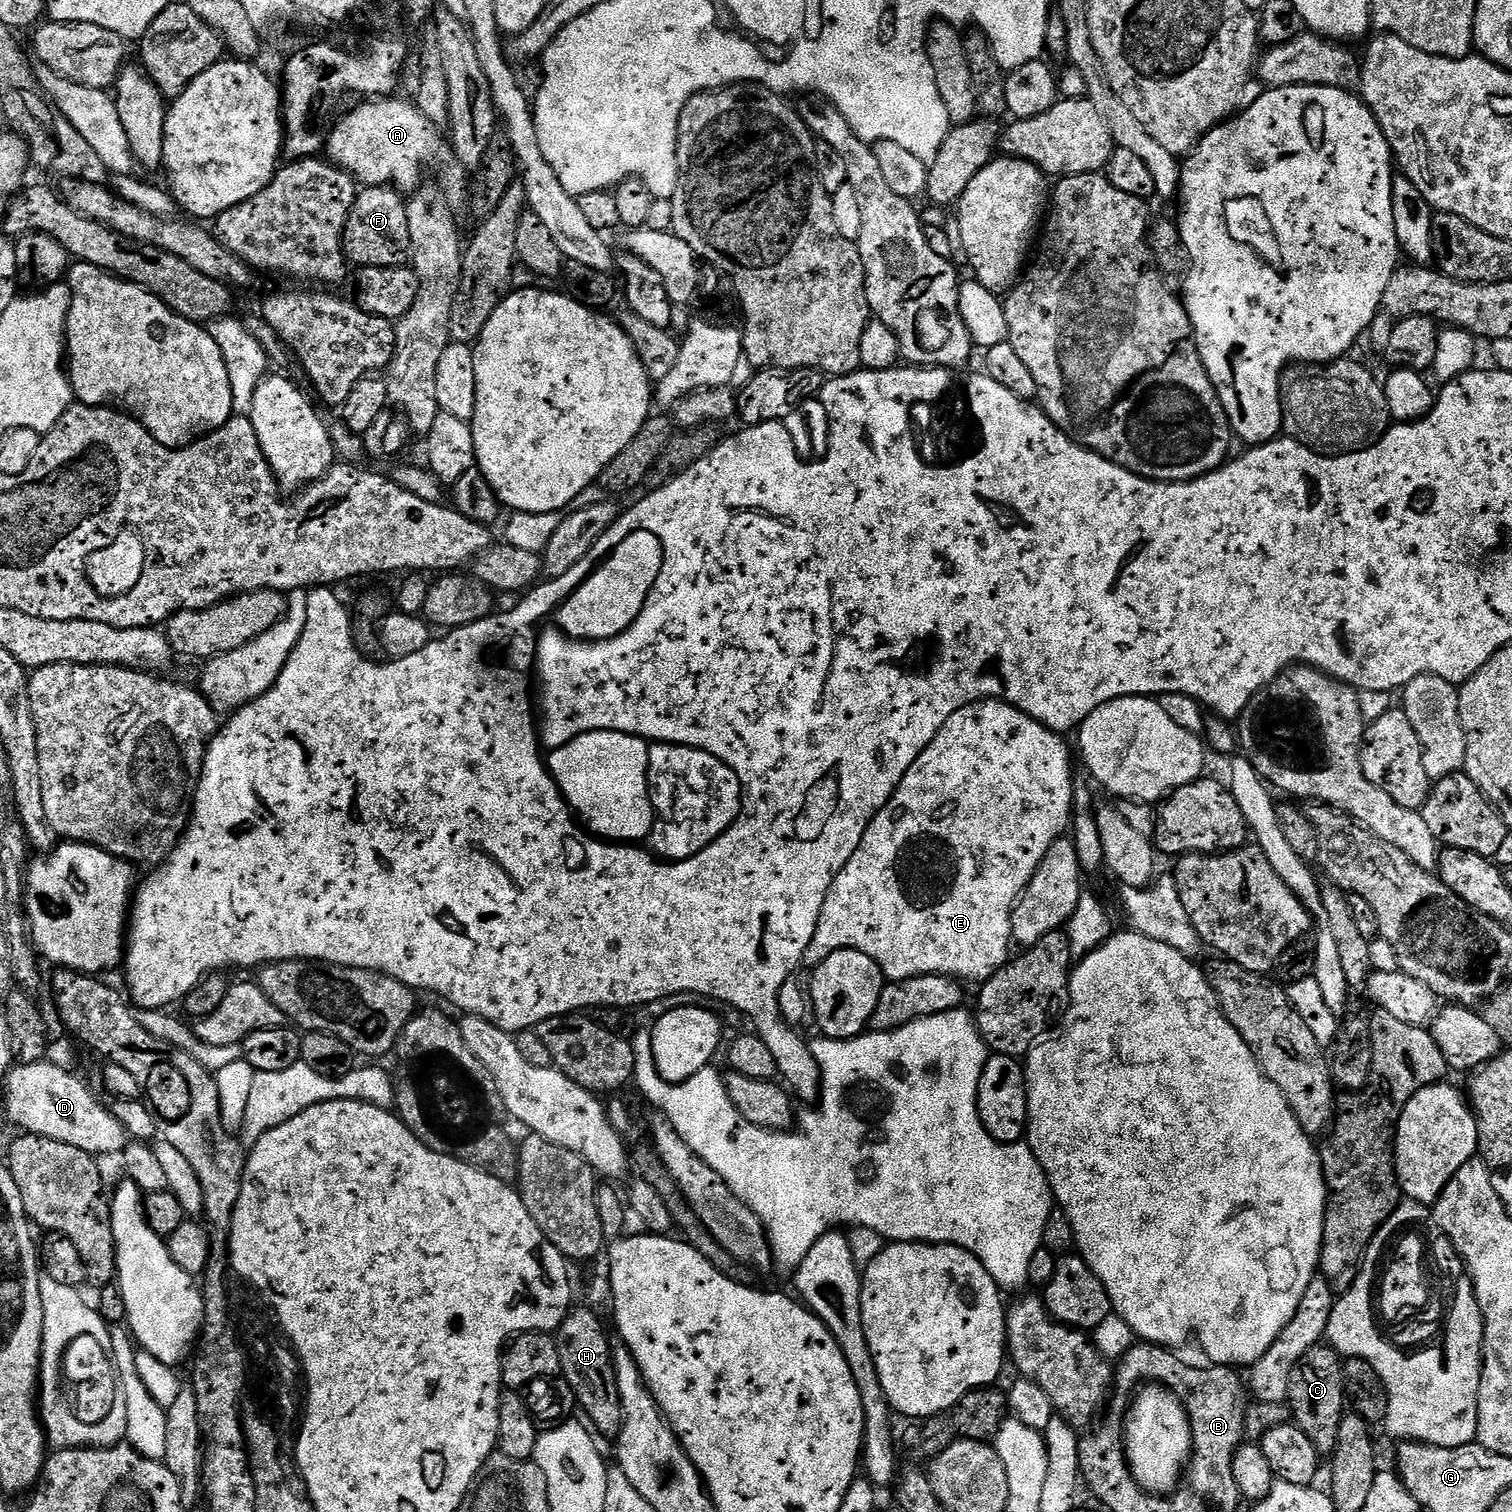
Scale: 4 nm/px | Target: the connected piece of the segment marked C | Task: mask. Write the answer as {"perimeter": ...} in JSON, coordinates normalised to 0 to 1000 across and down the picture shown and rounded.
{"perimeter":[[[874,888],[867,891],[858,899],[853,909],[853,919],[851,927],[856,941],[869,954],[871,961],[880,962],[884,958],[887,938],[890,935],[888,898],[885,894]]]}

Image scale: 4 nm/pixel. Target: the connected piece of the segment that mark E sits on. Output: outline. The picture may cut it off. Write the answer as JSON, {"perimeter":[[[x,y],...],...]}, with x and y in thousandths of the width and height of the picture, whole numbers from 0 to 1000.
{"perimeter":[[[647,463],[646,466],[640,466],[636,470],[628,472],[628,475],[626,475],[626,480],[620,483],[618,491],[615,491],[615,493],[610,496],[604,507],[602,507],[589,530],[586,530],[586,533],[575,544],[562,570],[560,570],[560,573],[557,573],[557,575],[552,581],[546,591],[546,597],[544,597],[544,604],[541,607],[538,620],[533,628],[531,637],[539,639],[554,628],[567,628],[581,636],[585,647],[587,649],[615,645],[632,646],[636,649],[650,649],[661,643],[667,637],[667,629],[671,627],[669,603],[672,601],[672,597],[684,581],[689,567],[692,567],[692,562],[694,562],[694,560],[697,560],[697,557],[707,550],[710,541],[710,509],[708,503],[706,504],[706,495],[704,493],[704,489],[703,486],[695,484],[665,463]]]}

